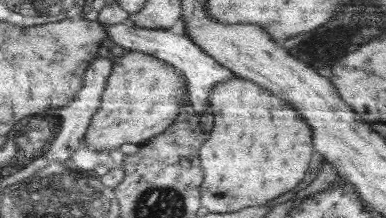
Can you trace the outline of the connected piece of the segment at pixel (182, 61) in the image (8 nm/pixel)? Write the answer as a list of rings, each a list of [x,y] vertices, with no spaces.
[[[128,19],[116,26],[108,25],[107,27],[111,41],[118,46],[122,46],[125,52],[149,53],[151,56],[158,57],[180,70],[186,78],[189,102],[192,108],[196,110],[196,114],[206,112],[209,102],[208,95],[216,84],[234,78],[234,74],[228,68],[221,66],[214,58],[208,56],[196,44],[193,44],[189,37],[176,29],[134,27]]]

